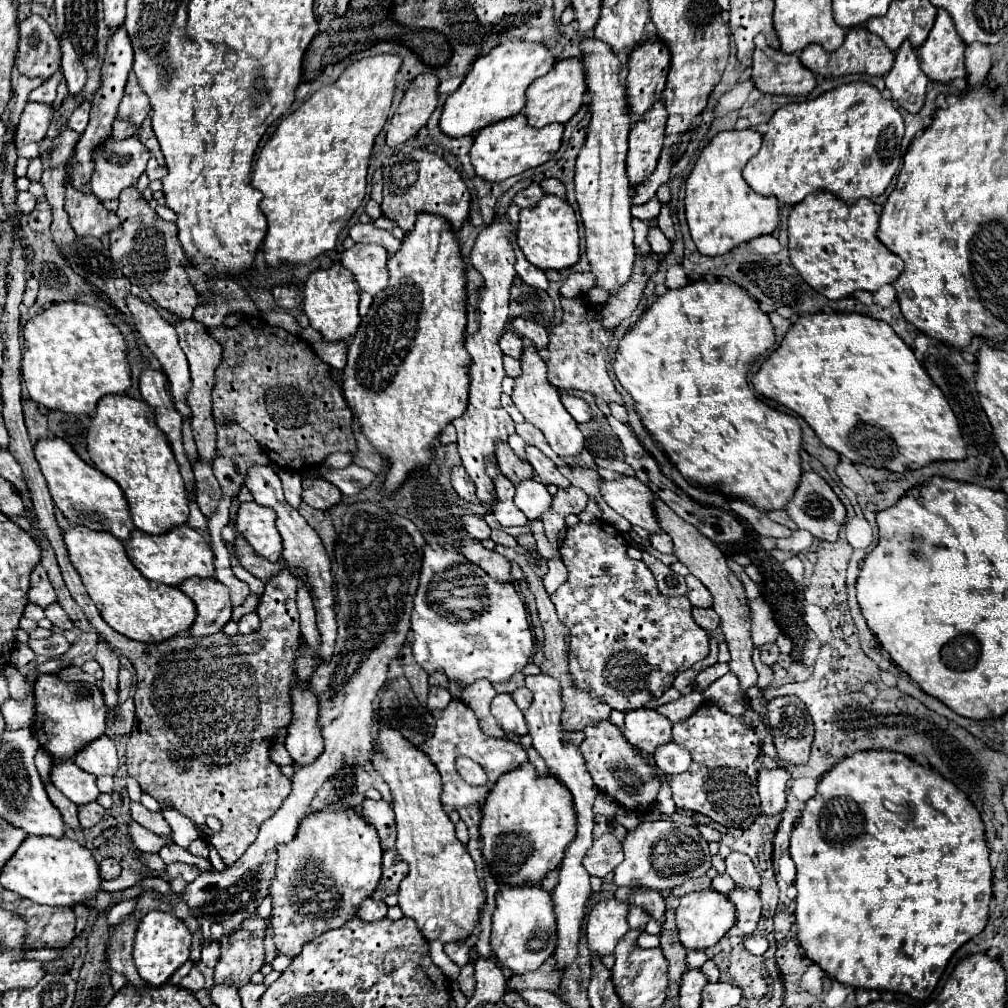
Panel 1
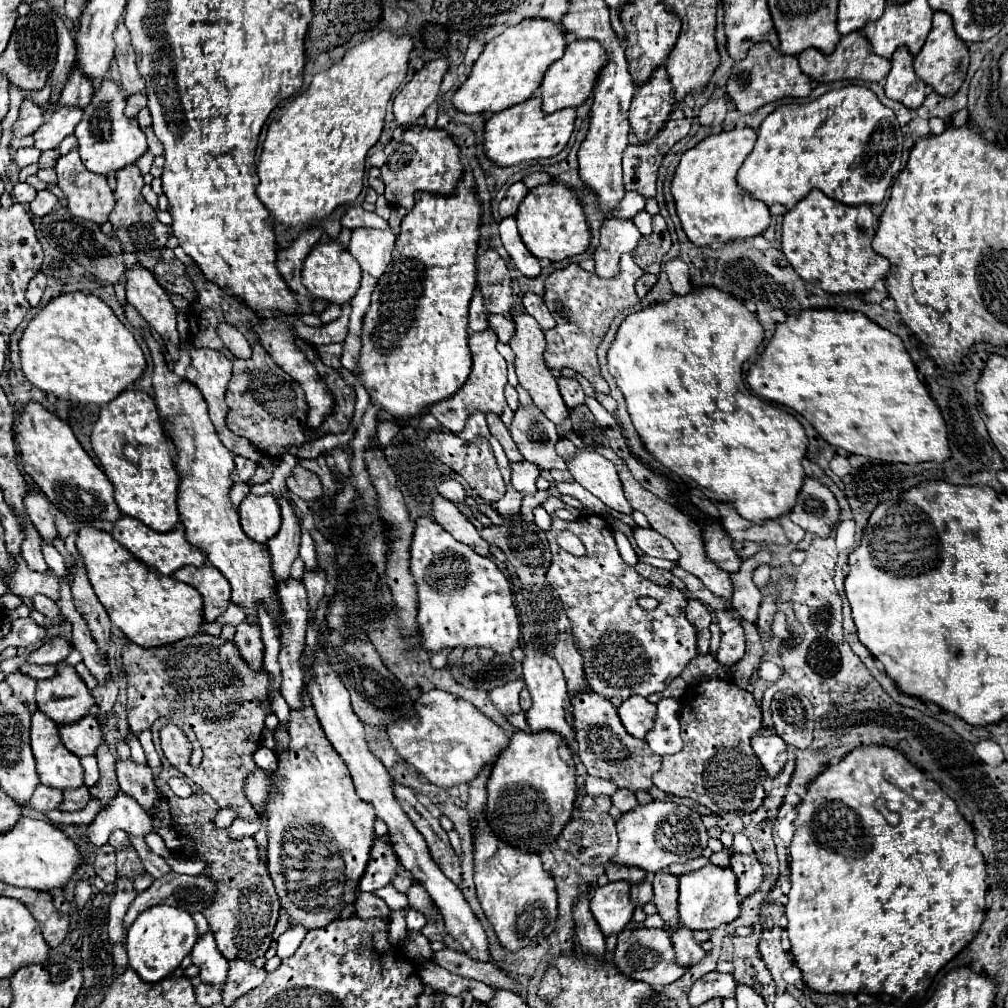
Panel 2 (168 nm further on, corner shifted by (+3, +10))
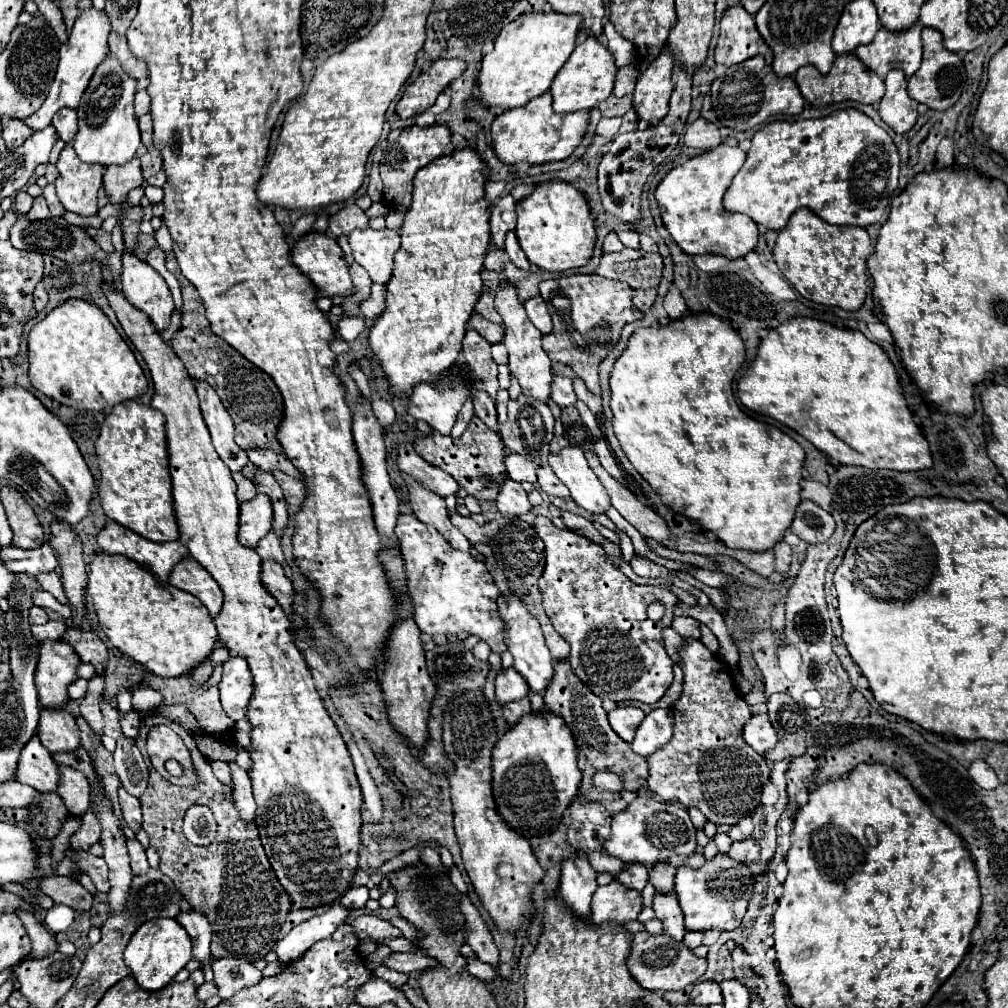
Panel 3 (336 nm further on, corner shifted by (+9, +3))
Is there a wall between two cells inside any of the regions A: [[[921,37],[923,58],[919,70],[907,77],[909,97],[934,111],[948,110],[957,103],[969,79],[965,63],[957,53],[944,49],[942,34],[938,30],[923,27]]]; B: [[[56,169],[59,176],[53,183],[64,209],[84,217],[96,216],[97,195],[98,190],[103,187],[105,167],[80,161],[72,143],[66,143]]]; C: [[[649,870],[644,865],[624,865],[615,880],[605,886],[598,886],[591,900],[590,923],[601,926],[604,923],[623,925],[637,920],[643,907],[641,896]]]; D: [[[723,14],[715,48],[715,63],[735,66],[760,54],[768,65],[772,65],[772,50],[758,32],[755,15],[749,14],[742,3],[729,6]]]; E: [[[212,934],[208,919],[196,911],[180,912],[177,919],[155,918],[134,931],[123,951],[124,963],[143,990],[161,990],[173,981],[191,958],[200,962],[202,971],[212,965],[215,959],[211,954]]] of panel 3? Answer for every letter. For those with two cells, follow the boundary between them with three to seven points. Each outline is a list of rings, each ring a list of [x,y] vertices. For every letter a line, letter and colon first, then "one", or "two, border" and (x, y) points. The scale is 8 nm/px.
A: one
B: one
C: two, border (615, 879), (628, 887), (640, 893)
D: one
E: two, border (177, 918), (177, 921), (192, 942), (190, 952), (192, 957)

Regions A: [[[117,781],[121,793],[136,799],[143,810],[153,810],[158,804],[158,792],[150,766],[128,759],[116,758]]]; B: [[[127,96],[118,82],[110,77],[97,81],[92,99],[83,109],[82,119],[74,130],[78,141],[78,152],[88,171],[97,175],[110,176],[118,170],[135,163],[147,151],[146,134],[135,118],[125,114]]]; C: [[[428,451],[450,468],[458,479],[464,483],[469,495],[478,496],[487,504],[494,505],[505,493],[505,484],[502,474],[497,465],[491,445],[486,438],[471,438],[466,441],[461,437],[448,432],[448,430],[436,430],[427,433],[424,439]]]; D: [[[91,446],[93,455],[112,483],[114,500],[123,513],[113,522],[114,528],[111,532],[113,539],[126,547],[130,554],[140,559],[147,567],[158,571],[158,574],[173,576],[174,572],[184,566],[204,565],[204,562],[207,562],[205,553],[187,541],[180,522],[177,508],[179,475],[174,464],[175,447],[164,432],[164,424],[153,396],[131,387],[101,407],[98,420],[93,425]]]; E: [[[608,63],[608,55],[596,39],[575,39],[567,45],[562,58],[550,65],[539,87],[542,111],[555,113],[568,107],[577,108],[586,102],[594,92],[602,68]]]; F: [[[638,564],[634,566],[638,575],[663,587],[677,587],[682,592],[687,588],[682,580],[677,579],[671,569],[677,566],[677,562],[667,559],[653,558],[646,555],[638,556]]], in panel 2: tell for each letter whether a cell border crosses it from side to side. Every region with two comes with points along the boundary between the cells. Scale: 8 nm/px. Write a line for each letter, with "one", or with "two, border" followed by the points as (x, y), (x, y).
A: one
B: one
C: one
D: two, border (123, 514), (137, 518), (159, 532), (165, 532), (180, 524)
E: one
F: two, border (639, 563), (647, 563), (654, 567), (665, 567), (670, 570)

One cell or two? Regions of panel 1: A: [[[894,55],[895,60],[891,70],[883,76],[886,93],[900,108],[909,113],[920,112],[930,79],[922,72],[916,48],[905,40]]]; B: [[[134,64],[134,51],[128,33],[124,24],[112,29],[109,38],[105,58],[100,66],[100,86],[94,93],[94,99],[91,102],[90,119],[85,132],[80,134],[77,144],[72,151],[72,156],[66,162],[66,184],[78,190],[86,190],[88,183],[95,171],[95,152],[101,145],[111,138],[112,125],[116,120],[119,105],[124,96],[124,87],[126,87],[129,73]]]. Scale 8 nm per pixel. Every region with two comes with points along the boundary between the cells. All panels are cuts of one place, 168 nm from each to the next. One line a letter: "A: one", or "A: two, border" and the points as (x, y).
A: one
B: one

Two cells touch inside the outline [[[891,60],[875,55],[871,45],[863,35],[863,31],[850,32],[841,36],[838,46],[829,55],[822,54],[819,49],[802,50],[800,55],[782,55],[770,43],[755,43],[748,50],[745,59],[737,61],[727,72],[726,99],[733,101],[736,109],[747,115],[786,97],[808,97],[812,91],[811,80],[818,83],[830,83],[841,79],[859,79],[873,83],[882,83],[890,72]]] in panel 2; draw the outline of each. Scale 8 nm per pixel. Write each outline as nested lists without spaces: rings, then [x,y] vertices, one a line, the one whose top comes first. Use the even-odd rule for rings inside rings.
[[[862,30],[841,36],[838,46],[829,55],[822,54],[819,49],[811,48],[802,50],[797,59],[799,59],[802,73],[807,75],[810,80],[818,81],[818,83],[830,83],[841,79],[859,79],[882,83],[891,68],[891,60],[875,55],[874,51],[871,51],[871,45],[866,40]]]
[[[755,43],[748,50],[745,59],[737,61],[730,71],[727,72],[726,99],[733,101],[736,109],[747,115],[786,97],[808,97],[812,91],[812,83],[807,75],[804,75],[799,66],[797,56],[782,55],[774,49],[770,43]]]

